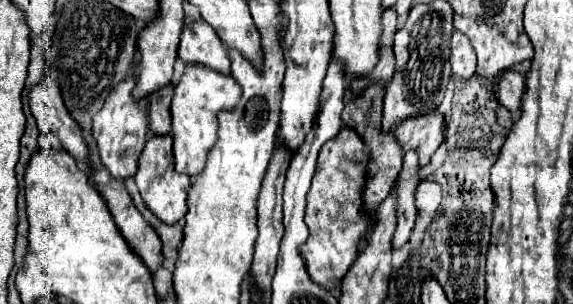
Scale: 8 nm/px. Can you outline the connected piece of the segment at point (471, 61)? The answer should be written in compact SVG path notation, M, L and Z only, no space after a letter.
M454 32L452 44L450 44L450 64L452 72L458 78L472 78L476 74L476 52L472 50L472 44L464 34Z

